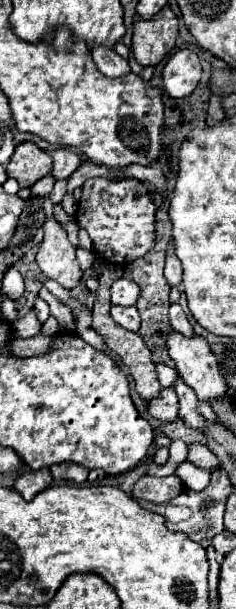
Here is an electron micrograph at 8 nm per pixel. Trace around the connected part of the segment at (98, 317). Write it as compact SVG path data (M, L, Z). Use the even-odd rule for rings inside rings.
M99 288L96 291L97 299L95 299L95 305L93 305L93 329L95 329L101 337L105 337L105 343L109 345L109 349L113 349L113 351L121 357L121 361L129 367L129 371L131 371L131 375L133 375L133 379L135 379L135 385L137 385L137 393L139 393L145 401L151 401L151 399L157 397L157 393L161 391L161 385L159 385L157 373L155 373L155 365L153 365L153 361L151 361L151 353L149 353L149 349L145 347L143 339L141 339L137 333L127 331L125 327L117 325L117 323L111 319L111 315L109 315L109 307L111 307L109 293L102 293L104 290Z

